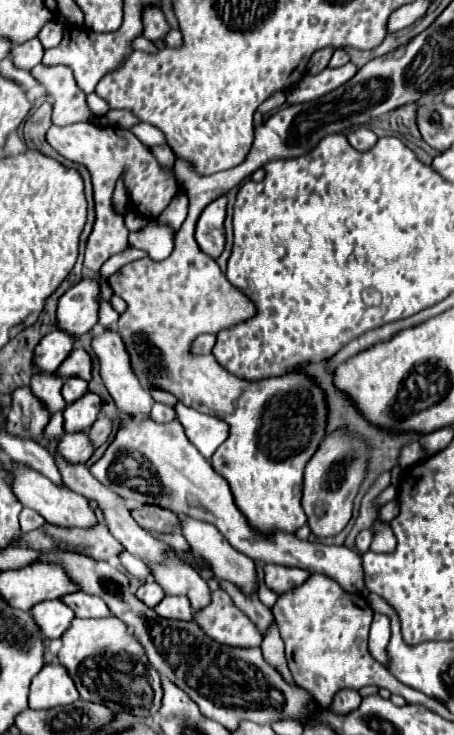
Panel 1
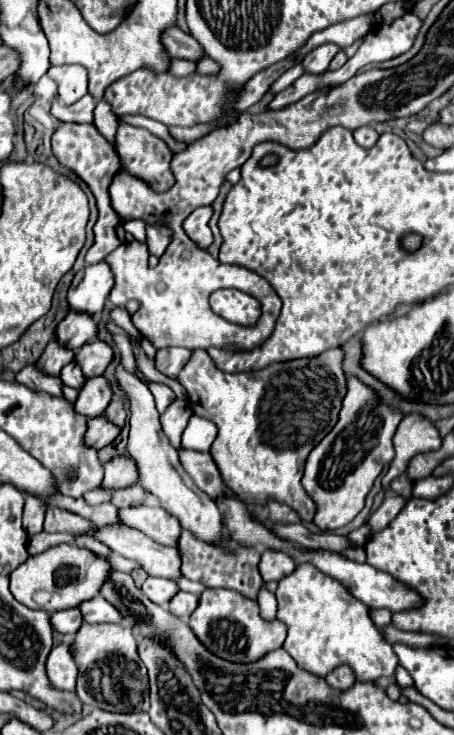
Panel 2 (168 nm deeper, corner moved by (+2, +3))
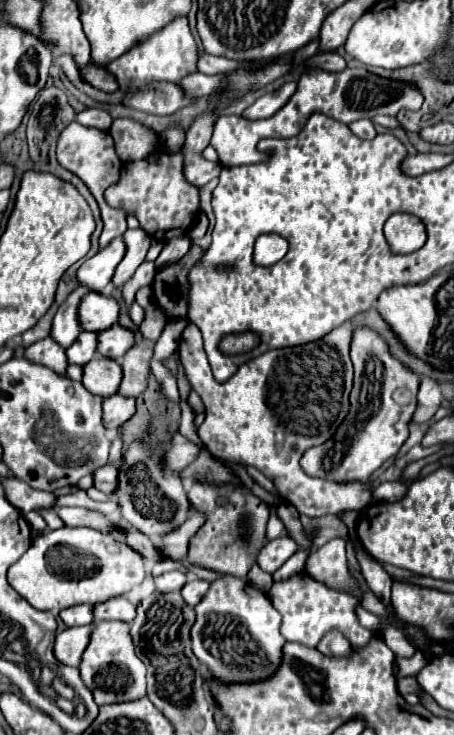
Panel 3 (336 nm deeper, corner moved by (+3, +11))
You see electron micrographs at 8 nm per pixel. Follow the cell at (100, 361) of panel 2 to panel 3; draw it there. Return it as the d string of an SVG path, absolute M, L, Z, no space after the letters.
M119 324L111 326L109 330L99 332L99 348L97 356L107 356L107 358L121 358L135 342L135 334Z

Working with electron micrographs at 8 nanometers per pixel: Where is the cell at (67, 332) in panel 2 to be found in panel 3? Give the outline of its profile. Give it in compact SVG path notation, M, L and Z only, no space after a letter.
M89 292L79 306L79 320L83 330L107 330L119 322L119 302L111 296Z

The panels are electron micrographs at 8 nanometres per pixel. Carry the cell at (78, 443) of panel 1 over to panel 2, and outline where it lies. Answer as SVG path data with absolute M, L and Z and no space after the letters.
M96 416L96 418L90 418L88 420L88 428L86 428L86 434L84 434L84 444L94 448L94 450L100 450L104 446L108 446L110 442L114 442L114 438L120 434L120 430L110 424L104 416Z

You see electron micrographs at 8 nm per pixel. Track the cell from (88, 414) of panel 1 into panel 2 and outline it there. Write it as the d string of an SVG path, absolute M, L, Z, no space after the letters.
M96 376L92 380L86 380L84 388L78 394L78 400L74 402L74 410L86 418L100 416L108 402L112 398L112 390L104 376Z

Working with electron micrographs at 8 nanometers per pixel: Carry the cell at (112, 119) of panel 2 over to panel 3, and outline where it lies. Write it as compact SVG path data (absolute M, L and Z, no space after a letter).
M84 66L79 68L83 81L106 93L113 93L119 89L116 78L103 67Z

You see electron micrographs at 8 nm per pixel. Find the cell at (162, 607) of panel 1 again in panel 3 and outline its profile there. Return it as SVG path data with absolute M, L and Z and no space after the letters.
M191 580L191 582L187 582L181 588L181 596L185 598L185 602L189 606L197 606L207 590L209 590L209 582L205 582L205 580Z

